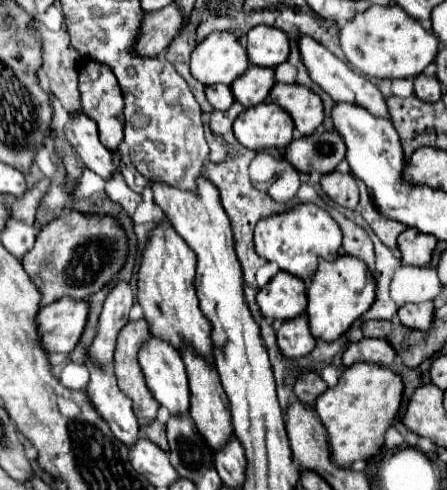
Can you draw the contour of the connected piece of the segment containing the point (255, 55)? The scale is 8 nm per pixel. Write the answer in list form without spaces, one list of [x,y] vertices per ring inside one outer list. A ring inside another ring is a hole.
[[[256,26],[248,32],[246,38],[248,38],[248,46],[246,46],[248,60],[252,64],[274,68],[286,62],[290,44],[288,44],[288,36],[282,30],[270,26]]]

